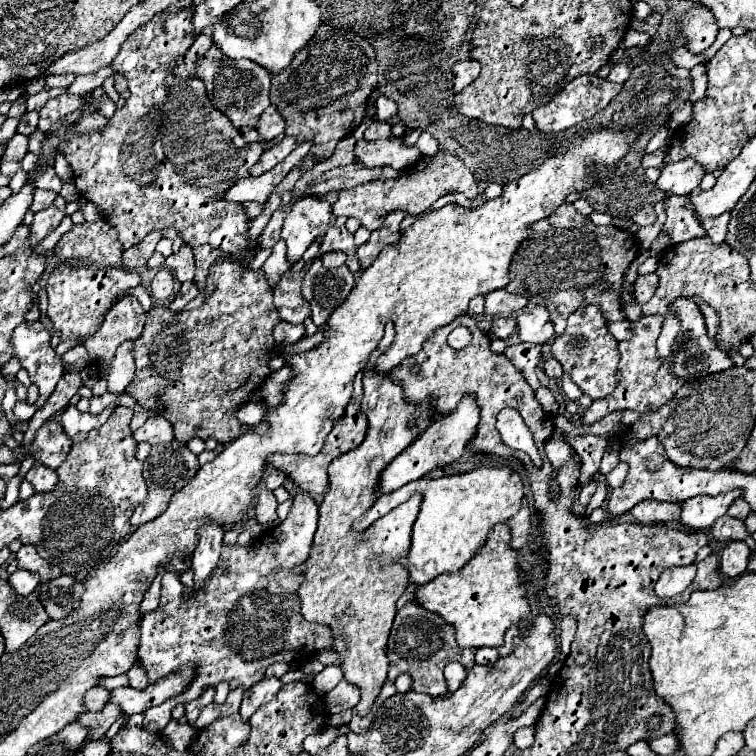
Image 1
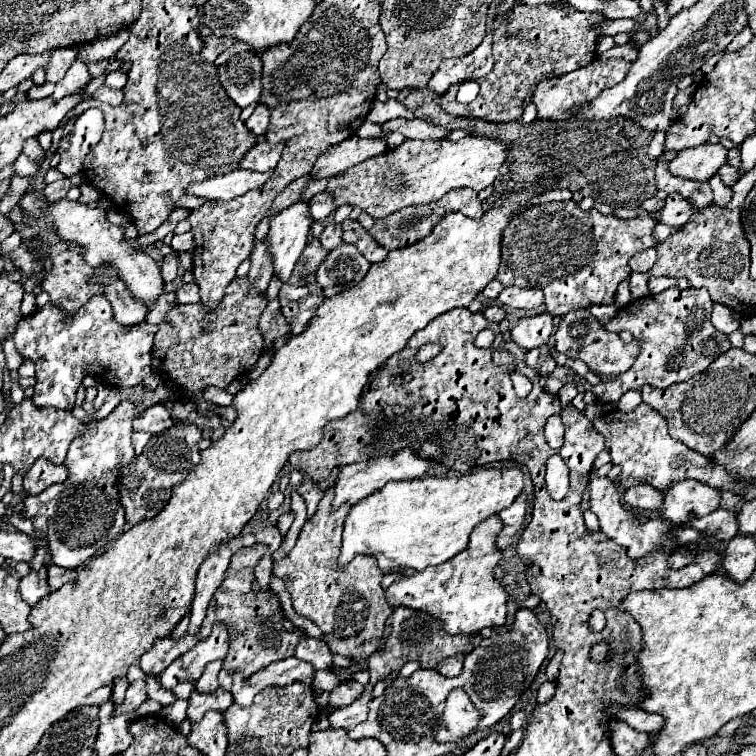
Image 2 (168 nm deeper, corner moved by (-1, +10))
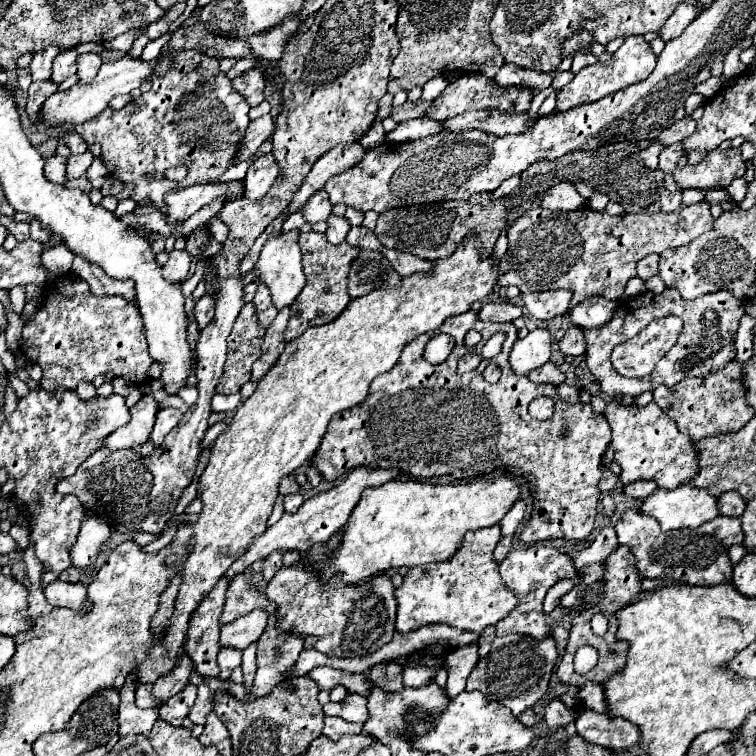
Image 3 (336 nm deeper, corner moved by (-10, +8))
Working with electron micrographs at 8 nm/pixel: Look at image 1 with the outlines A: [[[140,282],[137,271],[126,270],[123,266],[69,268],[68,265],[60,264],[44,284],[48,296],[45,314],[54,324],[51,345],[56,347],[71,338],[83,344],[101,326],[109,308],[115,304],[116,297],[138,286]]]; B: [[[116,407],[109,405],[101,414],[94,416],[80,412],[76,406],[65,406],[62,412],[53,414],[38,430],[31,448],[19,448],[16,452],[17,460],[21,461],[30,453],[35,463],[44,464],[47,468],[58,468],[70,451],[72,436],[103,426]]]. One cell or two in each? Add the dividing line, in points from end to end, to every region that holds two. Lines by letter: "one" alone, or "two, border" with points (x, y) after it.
A: one
B: two, border (49, 421), (55, 420), (71, 439)

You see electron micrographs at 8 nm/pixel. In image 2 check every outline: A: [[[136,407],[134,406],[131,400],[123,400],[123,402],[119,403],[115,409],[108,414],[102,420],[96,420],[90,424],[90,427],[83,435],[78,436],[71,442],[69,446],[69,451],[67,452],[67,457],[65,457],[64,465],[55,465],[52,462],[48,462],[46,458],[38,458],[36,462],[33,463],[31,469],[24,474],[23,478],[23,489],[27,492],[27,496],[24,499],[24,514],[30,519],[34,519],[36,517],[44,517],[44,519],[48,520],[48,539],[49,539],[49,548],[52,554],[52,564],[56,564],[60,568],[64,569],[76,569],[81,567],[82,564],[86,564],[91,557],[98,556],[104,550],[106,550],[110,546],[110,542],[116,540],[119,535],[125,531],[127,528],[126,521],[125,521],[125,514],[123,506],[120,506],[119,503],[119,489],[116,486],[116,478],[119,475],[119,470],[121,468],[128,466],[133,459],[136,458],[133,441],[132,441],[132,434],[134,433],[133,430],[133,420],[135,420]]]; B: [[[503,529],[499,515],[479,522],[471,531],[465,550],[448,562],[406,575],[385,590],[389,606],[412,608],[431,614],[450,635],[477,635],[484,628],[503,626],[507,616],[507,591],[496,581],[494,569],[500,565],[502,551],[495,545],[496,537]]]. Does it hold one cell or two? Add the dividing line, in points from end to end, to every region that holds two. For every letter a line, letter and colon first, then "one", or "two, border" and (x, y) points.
A: two, border (65, 465), (67, 477), (64, 481), (48, 485), (40, 493), (27, 495)
B: one

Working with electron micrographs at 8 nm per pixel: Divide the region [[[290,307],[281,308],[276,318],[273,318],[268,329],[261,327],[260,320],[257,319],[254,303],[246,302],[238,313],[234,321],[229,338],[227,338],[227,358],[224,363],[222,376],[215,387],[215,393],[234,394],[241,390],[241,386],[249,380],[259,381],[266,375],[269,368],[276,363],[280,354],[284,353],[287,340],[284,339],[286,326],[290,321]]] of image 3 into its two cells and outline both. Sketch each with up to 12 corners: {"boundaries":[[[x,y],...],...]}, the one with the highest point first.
{"boundaries":[[[244,303],[227,338],[215,393],[251,380],[264,334],[254,303]],[[290,307],[281,308],[265,329],[262,355],[252,365],[252,381],[263,378],[284,353]]]}

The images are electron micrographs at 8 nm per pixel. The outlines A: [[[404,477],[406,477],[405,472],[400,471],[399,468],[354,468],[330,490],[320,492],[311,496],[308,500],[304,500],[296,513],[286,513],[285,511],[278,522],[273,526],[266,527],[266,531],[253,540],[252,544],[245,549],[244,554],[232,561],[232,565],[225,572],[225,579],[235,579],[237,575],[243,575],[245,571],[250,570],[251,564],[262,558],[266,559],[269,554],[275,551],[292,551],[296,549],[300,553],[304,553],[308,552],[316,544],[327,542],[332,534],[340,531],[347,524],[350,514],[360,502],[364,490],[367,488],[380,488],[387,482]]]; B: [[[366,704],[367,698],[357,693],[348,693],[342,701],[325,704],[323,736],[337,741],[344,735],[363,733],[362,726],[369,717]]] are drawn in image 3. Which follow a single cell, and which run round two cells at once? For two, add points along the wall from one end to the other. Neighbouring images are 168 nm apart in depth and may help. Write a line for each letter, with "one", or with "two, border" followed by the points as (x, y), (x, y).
A: one
B: two, border (325, 717), (328, 715), (339, 716), (350, 722), (363, 724)

